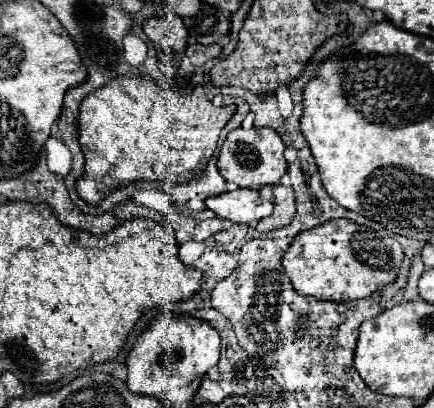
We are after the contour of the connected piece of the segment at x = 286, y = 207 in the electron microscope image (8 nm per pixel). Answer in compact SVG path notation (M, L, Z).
M281 183L277 185L263 185L259 189L261 197L265 199L271 199L273 203L273 213L267 217L267 219L261 219L257 223L257 231L273 231L273 229L279 229L287 223L291 223L293 215L295 215L295 197L293 197L293 189L291 187L285 187Z

